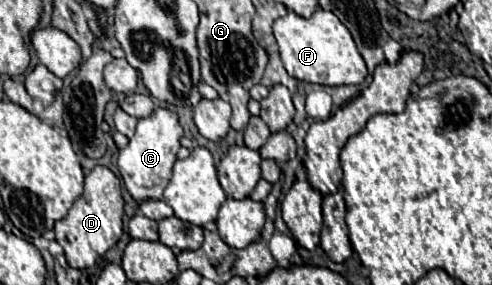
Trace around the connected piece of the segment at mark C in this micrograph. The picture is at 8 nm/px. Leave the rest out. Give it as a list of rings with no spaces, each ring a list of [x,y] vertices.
[[[155,108],[151,116],[141,118],[137,130],[129,144],[119,152],[119,172],[129,190],[129,194],[137,202],[145,200],[161,200],[163,190],[171,178],[171,168],[177,160],[177,152],[181,148],[179,140],[183,136],[183,128],[179,124],[179,116],[165,108]]]

